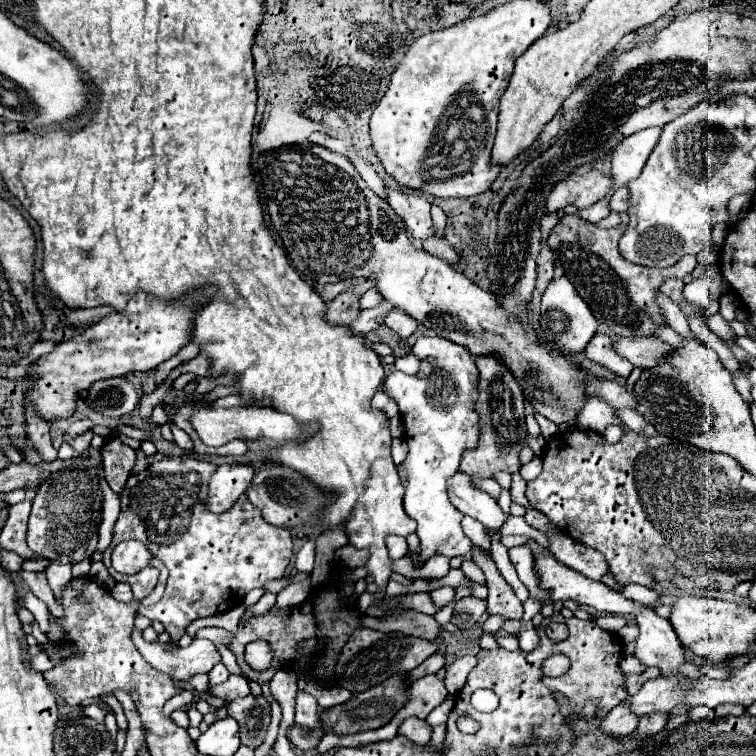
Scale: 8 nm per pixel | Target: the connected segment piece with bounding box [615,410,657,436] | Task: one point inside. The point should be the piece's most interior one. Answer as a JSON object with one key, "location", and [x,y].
{"location":[632,420]}

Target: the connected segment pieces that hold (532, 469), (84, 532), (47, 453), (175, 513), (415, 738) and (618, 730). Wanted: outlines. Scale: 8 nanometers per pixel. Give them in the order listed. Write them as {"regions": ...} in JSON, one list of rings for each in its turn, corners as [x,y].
{"regions":[[[[535,457],[531,462],[524,464],[524,480],[534,480],[542,471],[542,459]]],[[[83,452],[69,468],[53,472],[39,484],[27,532],[27,544],[37,556],[57,564],[75,564],[93,556],[103,520],[103,490],[99,488],[99,478],[101,460],[93,460],[89,452]]],[[[25,408],[25,422],[27,422],[27,436],[33,442],[33,448],[39,452],[43,462],[53,462],[57,458],[57,450],[51,444],[49,436],[49,422],[37,418],[33,408]]],[[[179,456],[179,458],[161,458],[151,466],[147,466],[143,472],[133,474],[125,484],[123,494],[119,496],[121,514],[115,524],[113,542],[103,554],[103,564],[115,578],[119,574],[111,568],[111,552],[123,540],[141,540],[143,544],[147,544],[151,554],[167,566],[169,578],[163,598],[153,606],[139,606],[139,614],[151,620],[159,620],[169,632],[173,642],[179,642],[179,638],[185,634],[185,628],[193,620],[231,610],[243,602],[249,590],[261,588],[265,582],[281,578],[293,554],[291,532],[287,528],[283,530],[277,526],[269,526],[263,520],[261,512],[249,502],[245,494],[237,502],[233,502],[233,506],[223,514],[213,514],[205,508],[207,484],[217,468],[219,468],[217,464],[203,462],[193,456]]],[[[415,716],[407,718],[399,728],[399,734],[403,734],[405,738],[409,738],[411,742],[421,744],[421,746],[425,746],[431,740],[431,732],[433,732],[433,726],[429,726],[427,720],[421,720]]],[[[621,702],[607,714],[601,728],[603,728],[603,732],[607,732],[611,736],[627,736],[637,728],[637,724],[639,724],[639,716],[635,712],[631,712],[629,704]]]]}

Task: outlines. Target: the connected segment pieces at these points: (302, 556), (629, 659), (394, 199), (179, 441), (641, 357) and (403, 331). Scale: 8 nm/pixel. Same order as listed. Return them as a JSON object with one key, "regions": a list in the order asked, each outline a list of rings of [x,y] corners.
{"regions":[[[[309,540],[299,550],[297,560],[295,560],[295,568],[299,572],[311,572],[313,570],[313,562],[315,562],[315,540]]],[[[625,656],[625,658],[621,660],[621,670],[623,670],[625,674],[643,674],[645,668],[647,668],[647,666],[641,664],[641,662],[637,662],[635,656]]],[[[387,188],[389,204],[397,212],[397,216],[405,222],[407,230],[415,240],[425,240],[433,236],[433,222],[429,214],[429,202],[423,196],[411,196],[403,190]]],[[[173,423],[171,425],[171,431],[175,444],[177,444],[179,447],[183,448],[186,451],[192,451],[193,442],[185,431],[179,429]]],[[[613,336],[613,344],[621,356],[625,356],[633,366],[655,368],[665,360],[665,354],[671,354],[671,346],[659,338],[619,338]]],[[[393,310],[393,312],[385,318],[385,326],[393,328],[403,340],[409,338],[409,336],[419,328],[417,320],[413,320],[407,312],[401,312],[401,310]]]]}

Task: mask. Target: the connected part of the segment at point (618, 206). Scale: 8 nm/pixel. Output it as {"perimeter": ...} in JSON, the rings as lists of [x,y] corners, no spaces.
{"perimeter":[[[619,188],[611,198],[613,212],[627,212],[629,210],[629,188]]]}

